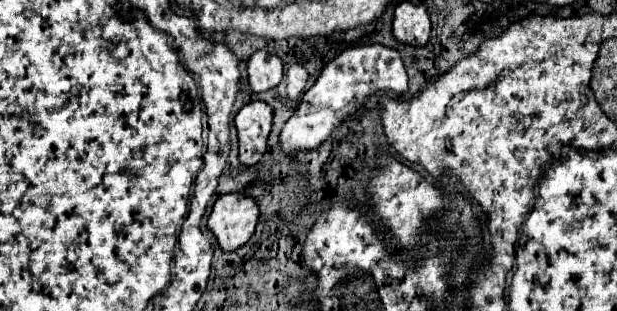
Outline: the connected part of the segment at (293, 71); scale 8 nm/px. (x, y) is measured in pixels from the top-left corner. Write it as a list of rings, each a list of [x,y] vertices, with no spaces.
[[[291,65],[287,71],[287,97],[289,99],[297,99],[301,95],[301,91],[305,89],[309,73],[305,71],[303,65]]]

